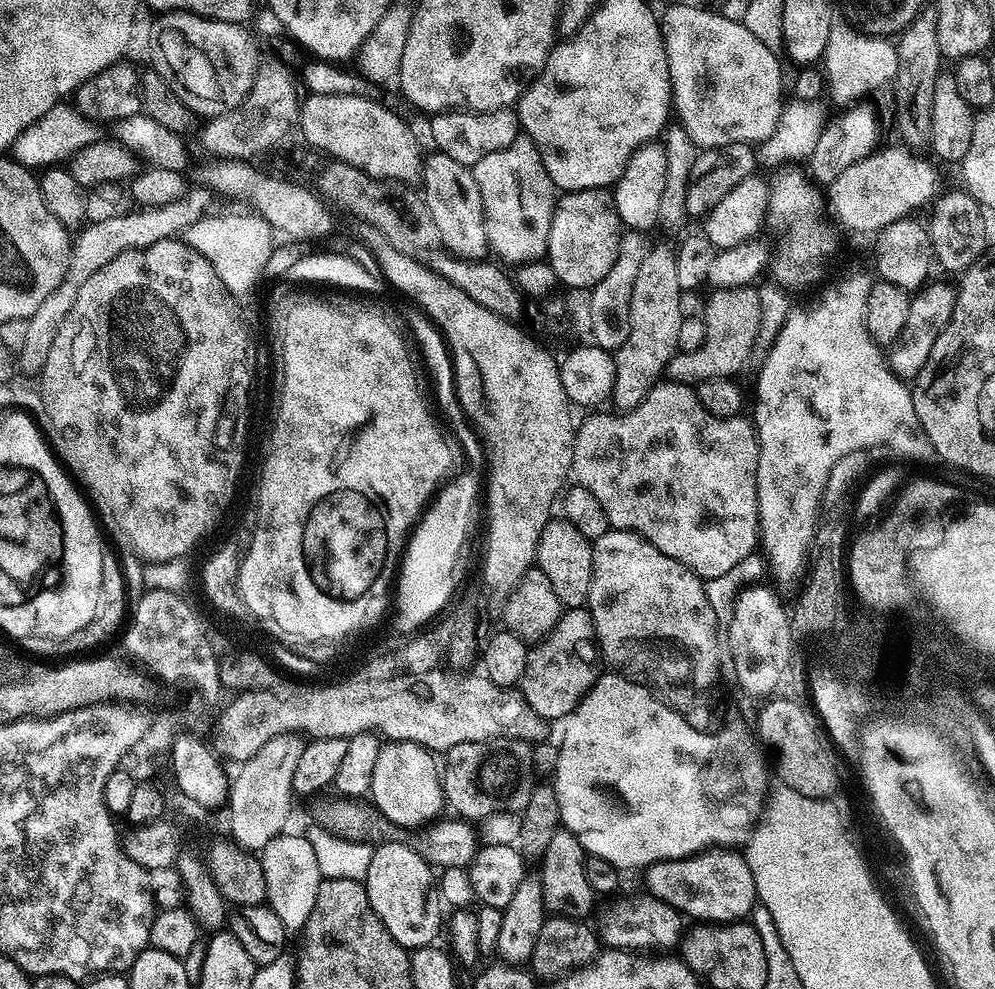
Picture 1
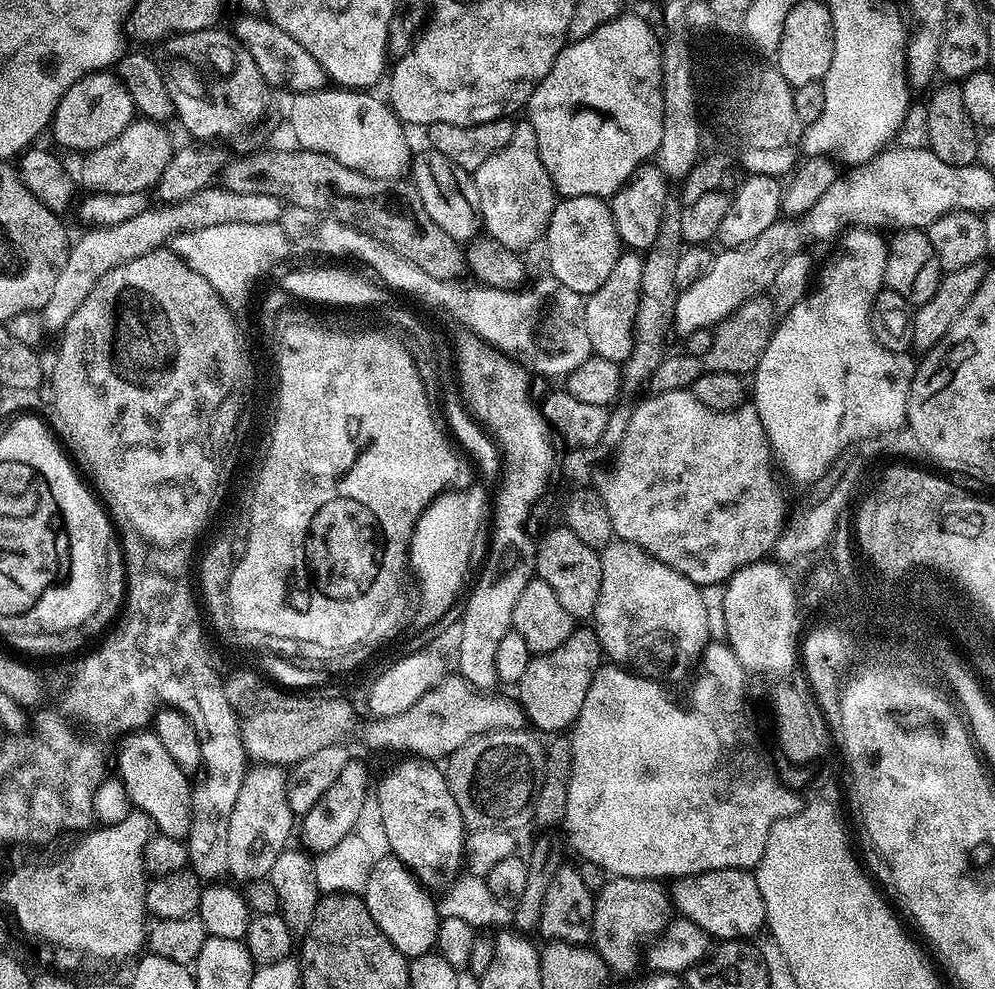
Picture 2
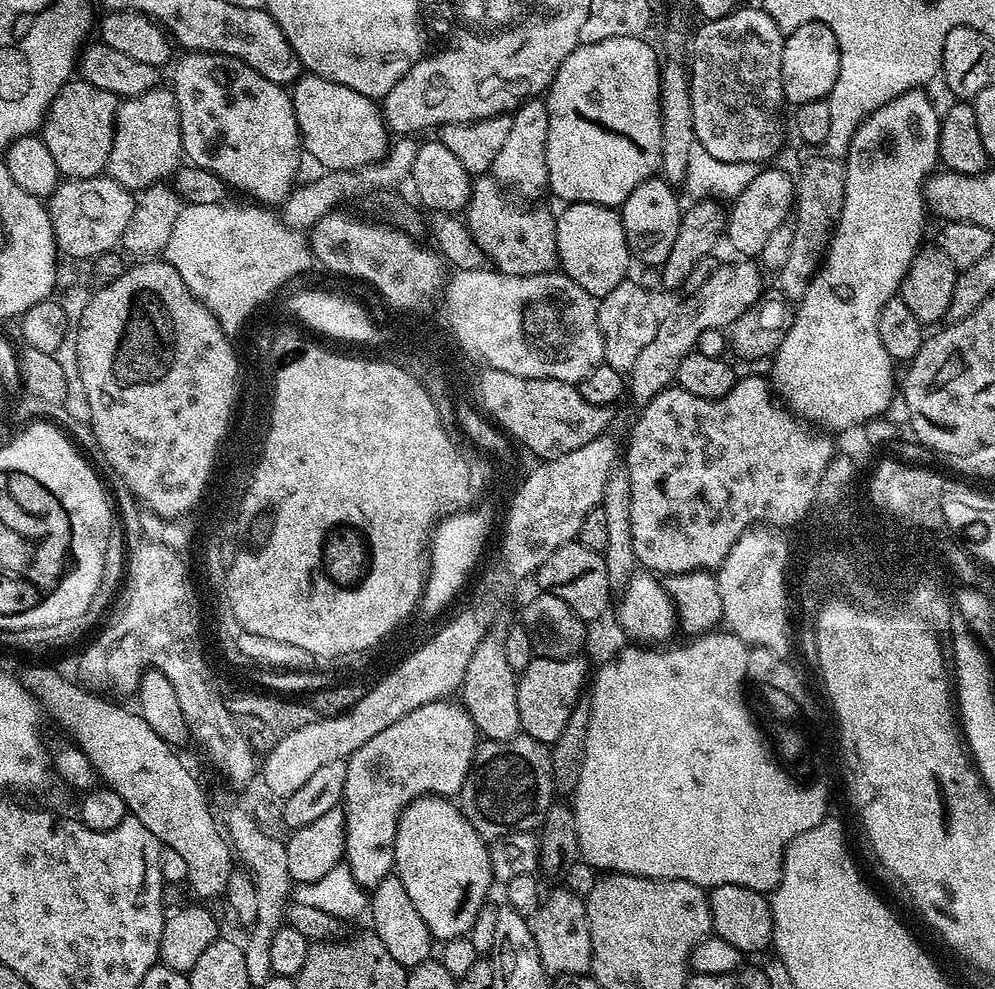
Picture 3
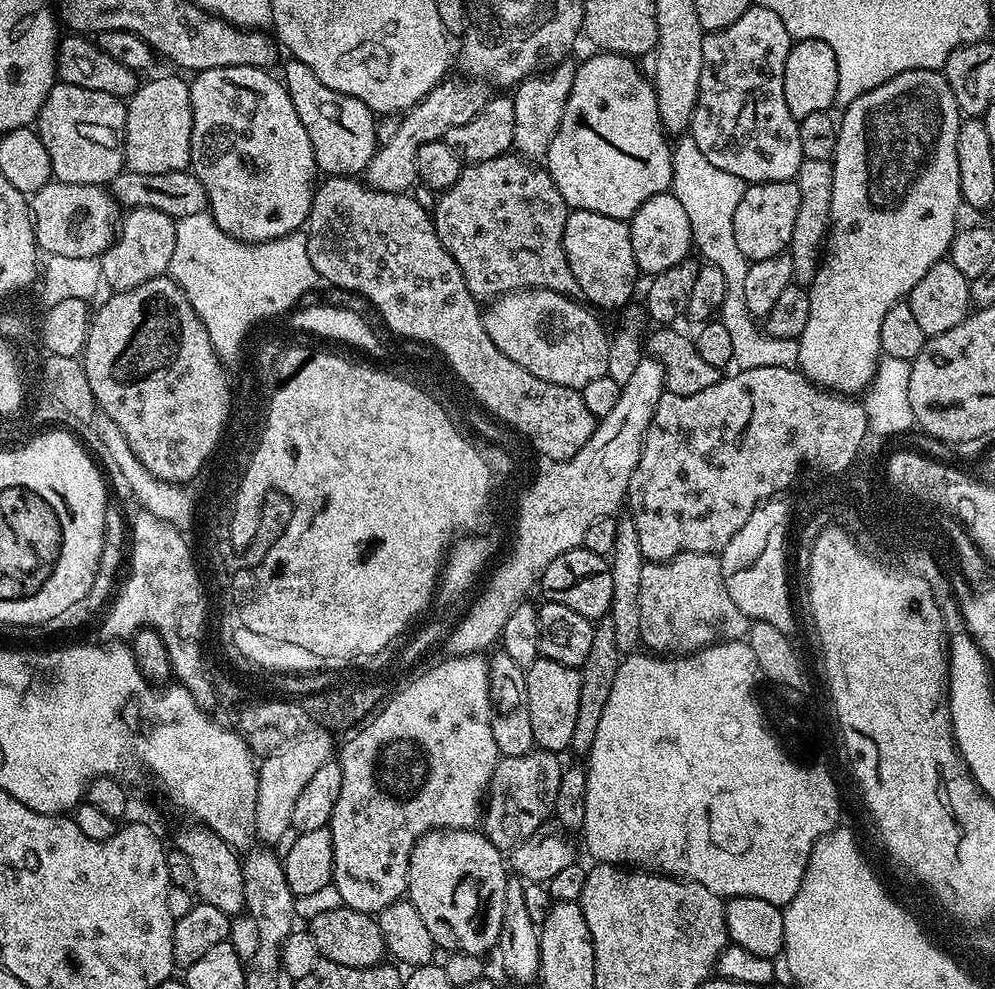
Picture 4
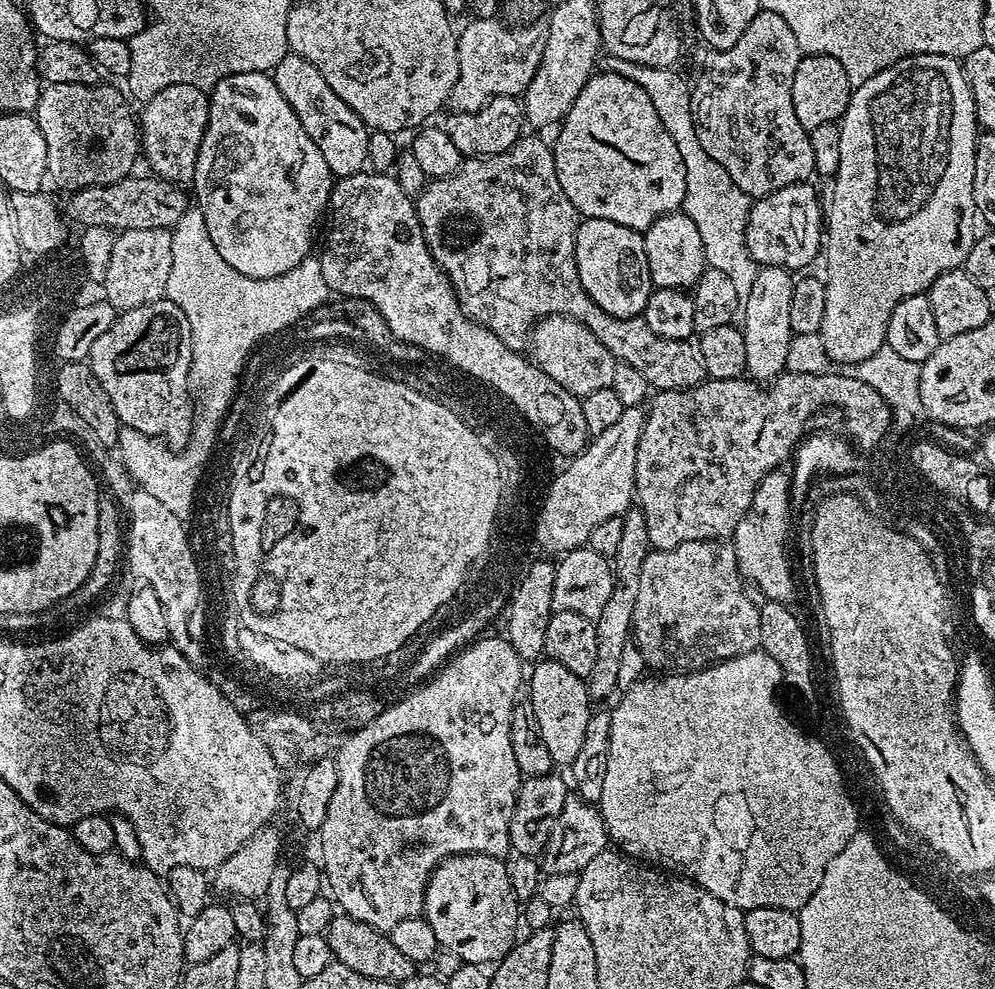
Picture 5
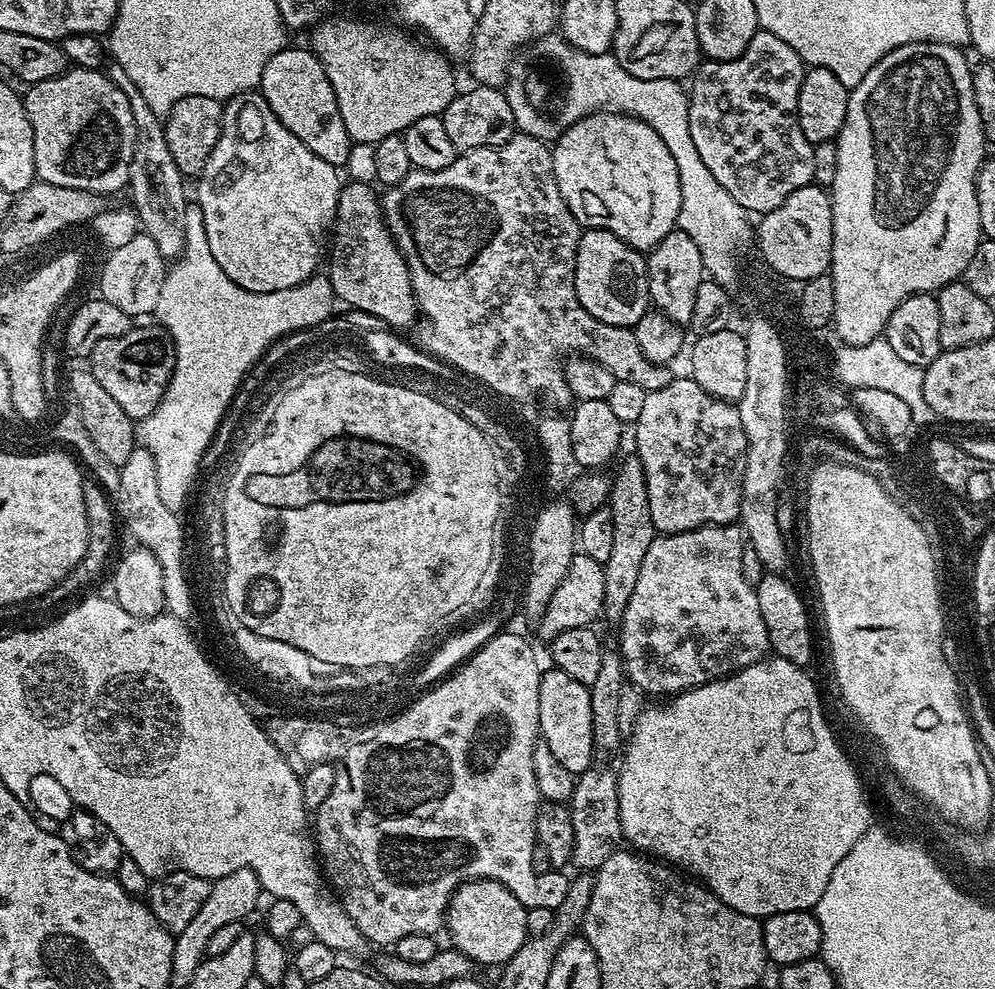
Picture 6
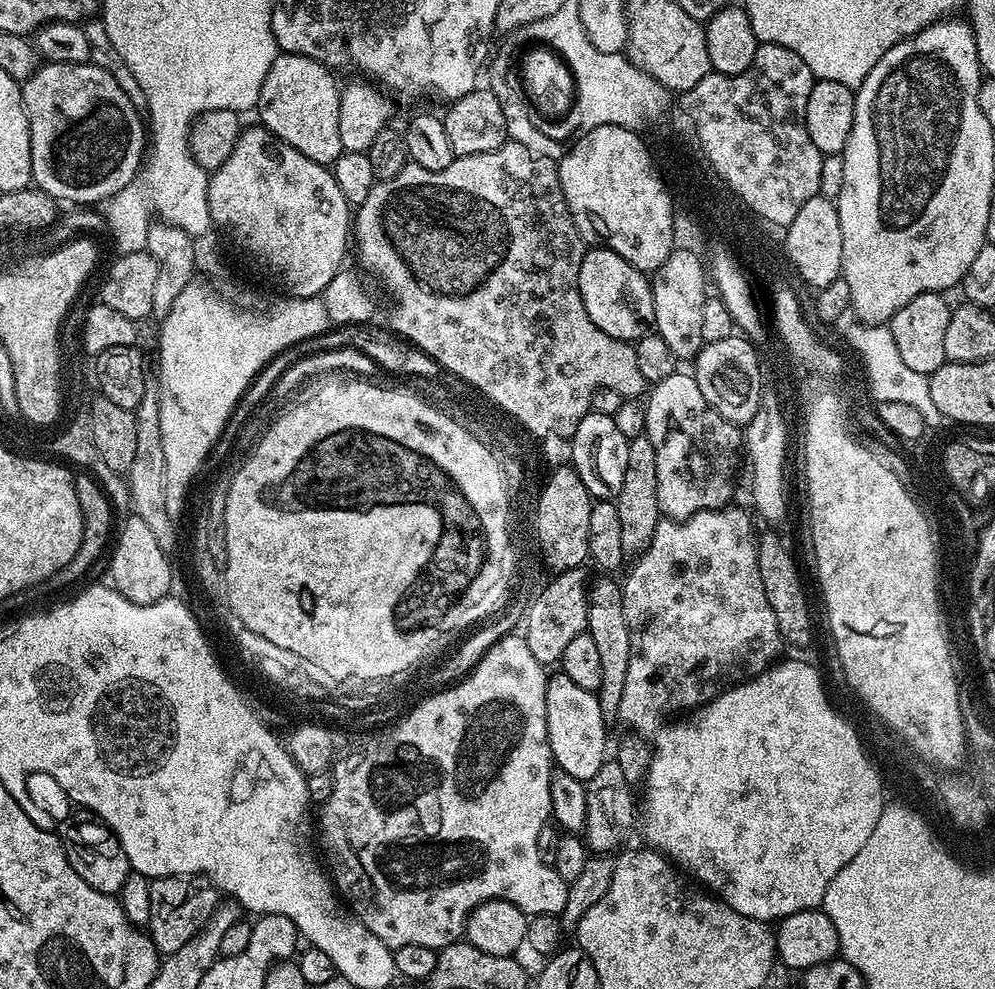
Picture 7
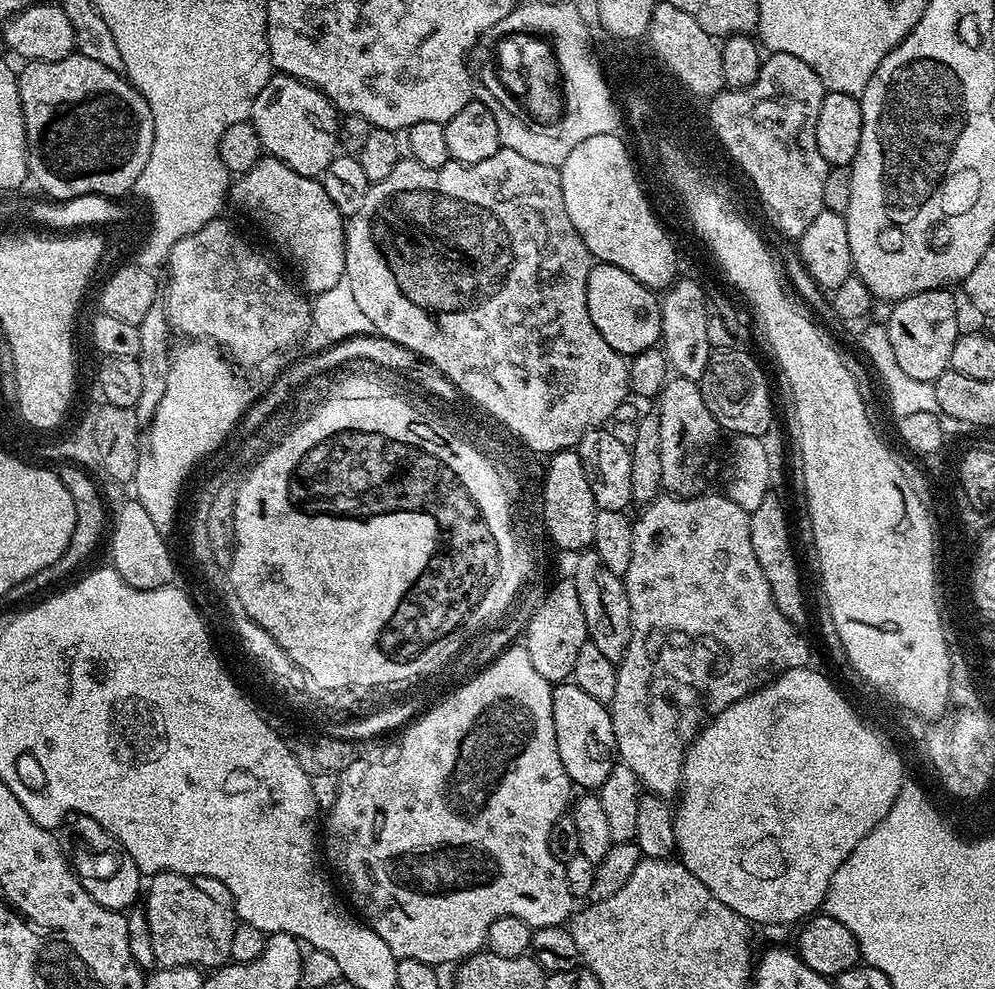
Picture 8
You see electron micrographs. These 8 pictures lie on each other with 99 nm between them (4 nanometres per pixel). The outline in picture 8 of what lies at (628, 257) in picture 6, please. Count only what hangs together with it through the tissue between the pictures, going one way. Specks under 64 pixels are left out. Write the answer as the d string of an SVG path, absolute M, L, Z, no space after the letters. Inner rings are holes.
M599 262L593 263L590 278L586 282L586 306L590 322L598 326L598 334L614 346L621 356L631 358L642 350L655 348L661 343L660 335L660 300L653 289L646 287L634 274L618 270Z

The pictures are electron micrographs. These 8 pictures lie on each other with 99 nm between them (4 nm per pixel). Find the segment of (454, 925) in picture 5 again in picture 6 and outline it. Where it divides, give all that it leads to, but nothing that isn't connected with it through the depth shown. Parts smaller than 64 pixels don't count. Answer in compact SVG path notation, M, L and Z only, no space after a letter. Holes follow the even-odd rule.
M471 880L466 882L450 898L448 903L448 914L446 917L446 932L452 935L451 943L462 954L466 954L477 965L496 964L503 966L508 963L509 958L524 945L529 934L526 930L526 914L528 909L510 890L499 880Z

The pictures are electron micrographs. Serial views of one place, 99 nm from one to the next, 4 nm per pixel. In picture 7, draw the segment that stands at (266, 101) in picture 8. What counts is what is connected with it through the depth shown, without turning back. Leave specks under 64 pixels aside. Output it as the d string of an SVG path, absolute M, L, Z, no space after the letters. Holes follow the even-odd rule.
M280 52L266 74L260 91L259 123L272 133L275 139L294 146L306 158L330 166L344 151L342 137L338 134L338 106L341 85L336 85L333 69L314 58L299 56L293 52Z

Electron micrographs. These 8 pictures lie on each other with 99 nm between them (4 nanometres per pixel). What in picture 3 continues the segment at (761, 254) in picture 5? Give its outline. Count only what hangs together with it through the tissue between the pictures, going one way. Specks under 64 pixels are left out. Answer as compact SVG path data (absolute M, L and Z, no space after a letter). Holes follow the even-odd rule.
M776 166L757 171L754 182L750 182L750 186L746 186L746 190L742 190L742 194L731 201L732 213L726 216L726 240L744 258L759 257L770 234L786 223L794 208L796 185L793 177L788 177L780 168L772 167Z

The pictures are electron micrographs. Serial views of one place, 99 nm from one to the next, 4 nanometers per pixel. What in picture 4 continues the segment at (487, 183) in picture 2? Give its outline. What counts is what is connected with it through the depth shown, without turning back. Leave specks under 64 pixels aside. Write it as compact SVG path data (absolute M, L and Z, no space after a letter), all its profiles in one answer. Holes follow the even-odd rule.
M568 62L557 63L560 64L557 68L552 68L549 72L541 71L539 74L533 74L527 80L515 85L512 96L514 102L514 142L512 147L529 161L543 161L550 150L550 142L554 142L554 134L558 134L558 126L562 122L562 114L566 110L566 98L570 96L570 86L574 86L574 74L577 69L575 63L564 63Z

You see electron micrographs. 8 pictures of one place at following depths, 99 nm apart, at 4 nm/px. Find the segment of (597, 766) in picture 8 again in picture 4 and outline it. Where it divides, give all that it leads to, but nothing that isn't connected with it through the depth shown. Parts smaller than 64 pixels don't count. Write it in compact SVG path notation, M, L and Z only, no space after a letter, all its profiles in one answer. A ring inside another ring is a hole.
M541 658L527 668L524 677L526 702L530 706L530 726L534 726L535 747L545 752L567 753L572 747L574 726L578 726L578 694L582 694L580 669Z

